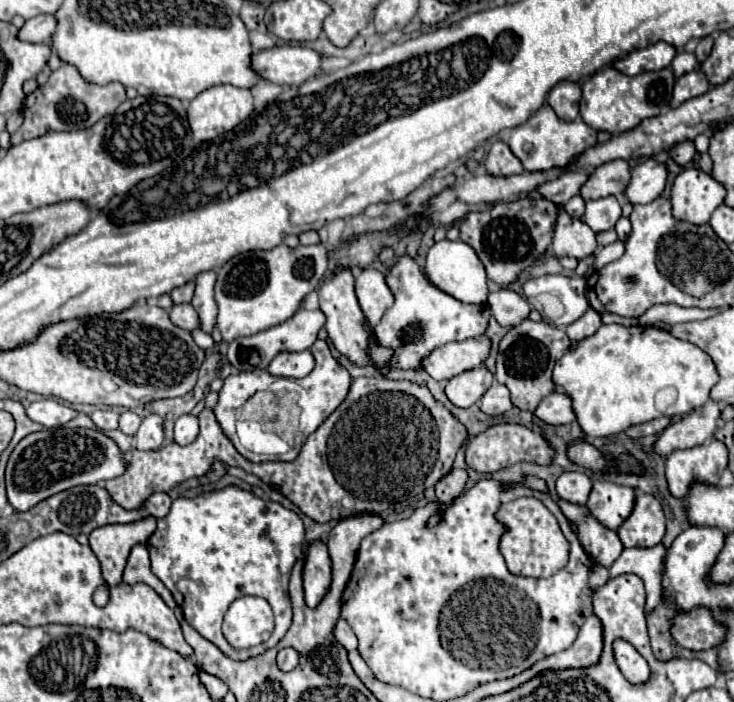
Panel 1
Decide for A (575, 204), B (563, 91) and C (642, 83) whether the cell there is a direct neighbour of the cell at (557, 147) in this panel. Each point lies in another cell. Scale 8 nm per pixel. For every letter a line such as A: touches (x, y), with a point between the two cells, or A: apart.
A: apart
B: touches (558, 116)
C: touches (588, 124)

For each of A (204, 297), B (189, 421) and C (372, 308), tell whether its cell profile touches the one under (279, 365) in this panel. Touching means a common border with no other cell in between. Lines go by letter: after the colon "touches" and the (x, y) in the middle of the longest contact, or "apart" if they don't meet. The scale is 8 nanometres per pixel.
A: apart
B: apart
C: apart

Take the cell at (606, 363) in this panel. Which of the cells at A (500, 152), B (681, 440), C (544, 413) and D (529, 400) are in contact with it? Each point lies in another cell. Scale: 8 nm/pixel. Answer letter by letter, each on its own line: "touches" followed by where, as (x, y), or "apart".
A: apart
B: touches (695, 409)
C: touches (571, 402)
D: touches (555, 365)

